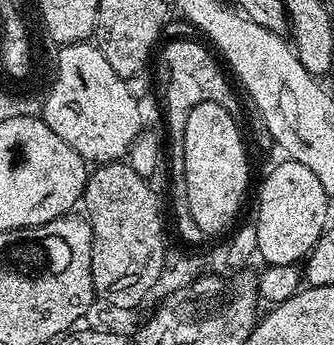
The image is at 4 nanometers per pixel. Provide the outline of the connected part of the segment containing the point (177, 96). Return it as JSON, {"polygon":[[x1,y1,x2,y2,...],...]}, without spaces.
{"polygon":[[200,39,197,40,173,40,161,52,161,68,165,71,163,124,164,127,169,127,169,136,177,143,177,146,184,145,187,118,191,110,195,110,195,106,203,102,229,106,232,105,233,100,233,92,229,89,224,74,221,73,222,65,218,57]]}

